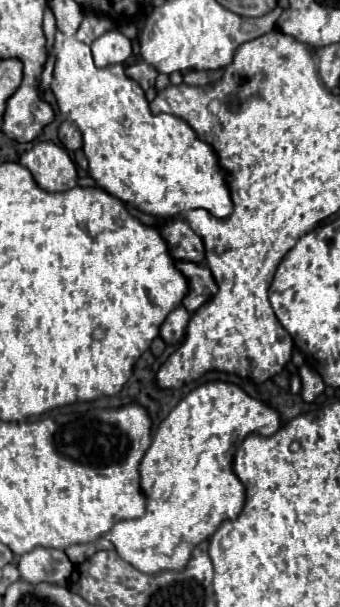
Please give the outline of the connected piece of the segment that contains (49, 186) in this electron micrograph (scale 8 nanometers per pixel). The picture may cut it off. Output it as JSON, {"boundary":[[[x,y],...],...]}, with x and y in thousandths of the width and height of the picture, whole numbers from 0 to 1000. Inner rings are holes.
{"boundary":[[[109,234],[85,250],[74,250],[62,257],[56,267],[74,277],[85,277],[109,306],[138,313],[138,316],[191,316],[191,313],[209,313],[209,310],[226,306],[226,277],[221,277],[221,270],[209,267],[197,247],[156,237],[156,234]]]}

